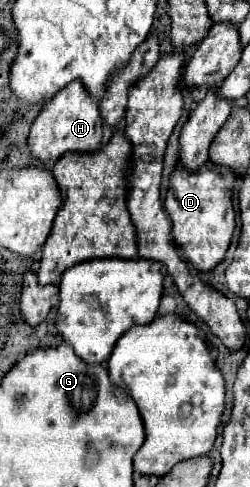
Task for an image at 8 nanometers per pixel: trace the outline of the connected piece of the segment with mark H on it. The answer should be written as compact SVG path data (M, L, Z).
M68 83L54 101L42 107L40 115L34 119L28 135L30 155L44 163L46 167L54 165L64 153L74 151L96 151L102 141L102 117L98 111L98 103L94 103L82 83Z

